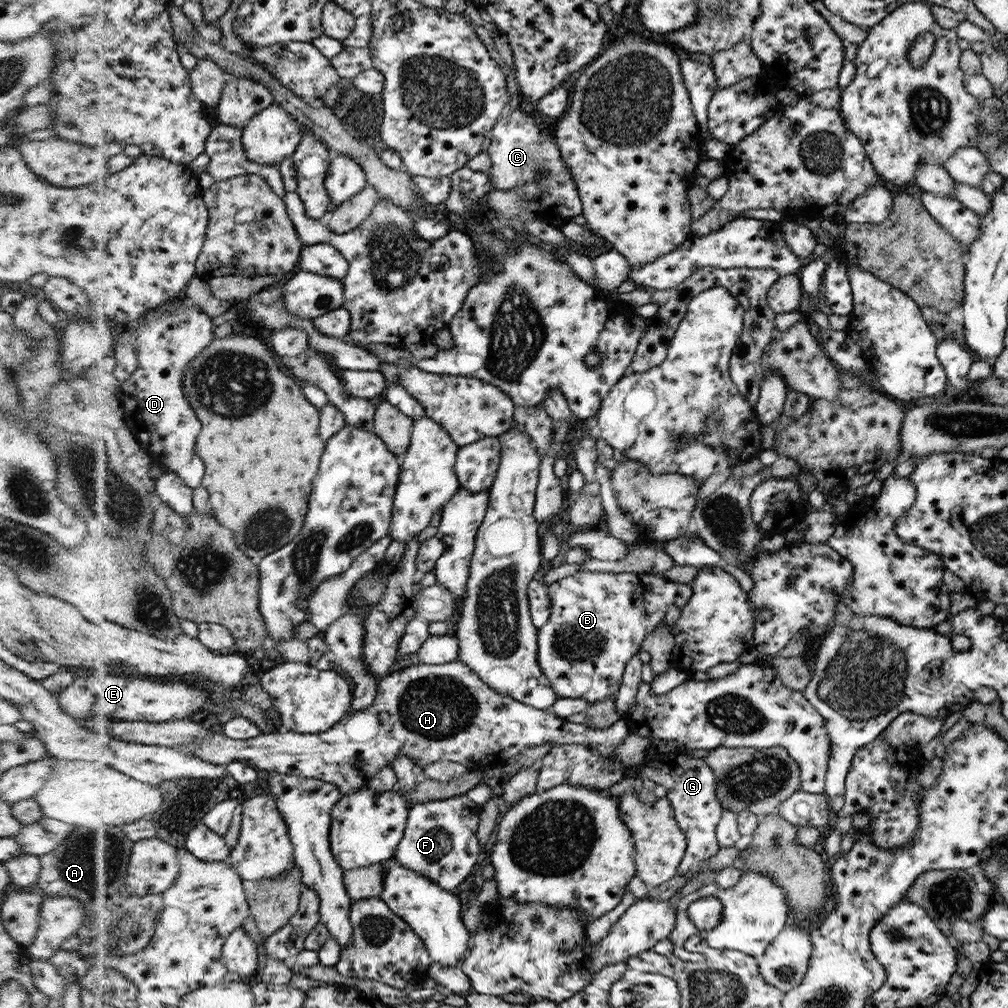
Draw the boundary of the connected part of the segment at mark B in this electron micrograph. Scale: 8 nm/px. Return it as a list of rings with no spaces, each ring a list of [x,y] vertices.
[[[579,570],[576,573],[569,575],[561,580],[558,580],[552,585],[547,586],[548,596],[550,596],[551,613],[549,619],[541,626],[540,629],[540,664],[544,666],[544,675],[548,678],[552,678],[551,686],[556,686],[556,694],[562,698],[583,698],[589,703],[598,702],[599,700],[606,700],[609,696],[617,695],[620,683],[622,682],[622,674],[624,674],[624,668],[626,664],[630,662],[630,659],[634,654],[639,654],[640,646],[644,642],[644,638],[652,632],[660,622],[664,619],[666,614],[666,608],[668,606],[676,606],[678,609],[682,609],[690,598],[693,596],[693,588],[690,584],[684,584],[681,582],[673,581],[668,577],[665,577],[662,573],[652,573],[650,571],[640,571],[633,573],[602,573],[602,572],[586,572],[585,570]]]

